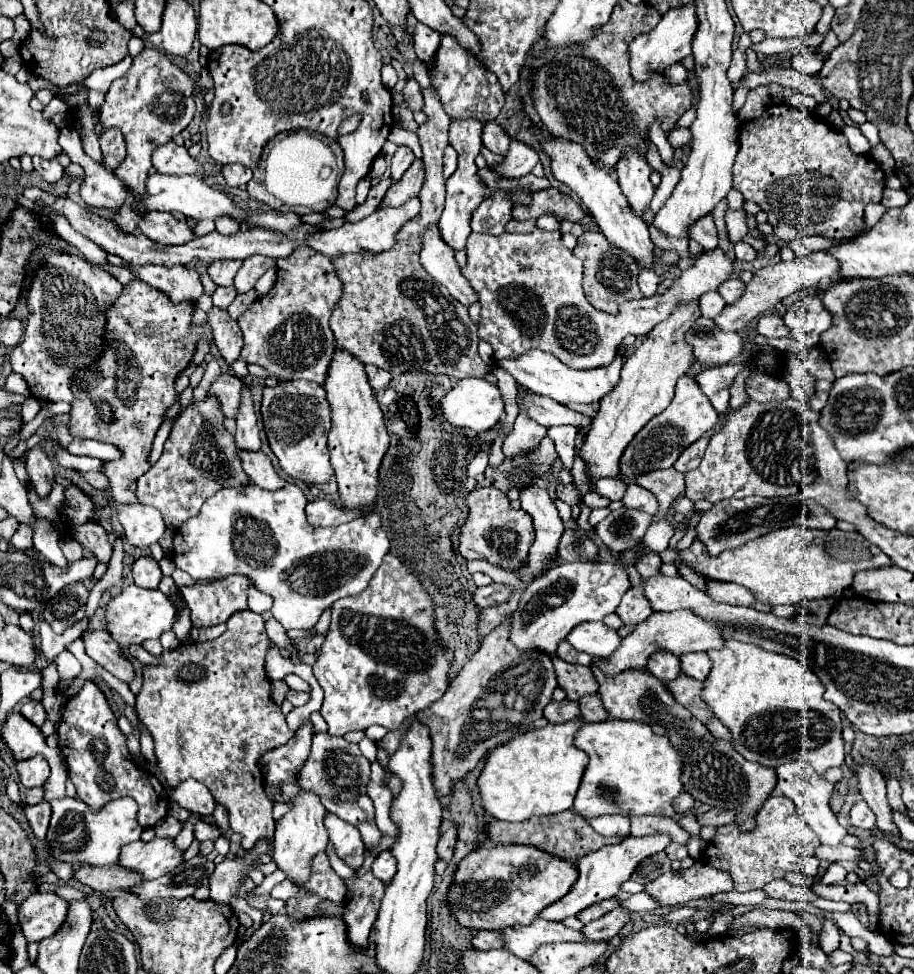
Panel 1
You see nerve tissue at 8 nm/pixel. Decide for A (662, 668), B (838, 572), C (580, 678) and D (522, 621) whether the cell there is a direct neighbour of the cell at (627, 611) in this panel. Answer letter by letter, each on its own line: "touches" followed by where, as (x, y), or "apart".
A: apart
B: apart
C: apart
D: touches (620, 600)

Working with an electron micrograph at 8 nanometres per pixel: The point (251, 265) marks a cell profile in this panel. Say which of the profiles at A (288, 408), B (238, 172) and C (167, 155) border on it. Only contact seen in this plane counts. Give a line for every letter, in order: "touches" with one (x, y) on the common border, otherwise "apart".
A: apart
B: apart
C: apart

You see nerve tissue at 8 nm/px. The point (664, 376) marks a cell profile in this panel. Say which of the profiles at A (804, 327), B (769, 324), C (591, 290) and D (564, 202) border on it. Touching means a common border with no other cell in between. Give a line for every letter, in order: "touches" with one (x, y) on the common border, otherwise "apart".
A: apart
B: apart
C: apart
D: apart

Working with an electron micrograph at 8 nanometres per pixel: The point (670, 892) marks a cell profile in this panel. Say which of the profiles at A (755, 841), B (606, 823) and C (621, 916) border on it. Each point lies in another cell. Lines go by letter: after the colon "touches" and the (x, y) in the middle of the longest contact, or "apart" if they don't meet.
A: touches (719, 870)
B: apart
C: apart

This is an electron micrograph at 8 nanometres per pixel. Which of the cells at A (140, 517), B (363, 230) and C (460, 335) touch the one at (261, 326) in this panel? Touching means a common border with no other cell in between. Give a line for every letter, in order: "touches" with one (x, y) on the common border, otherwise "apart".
A: apart
B: touches (317, 251)
C: touches (336, 302)

